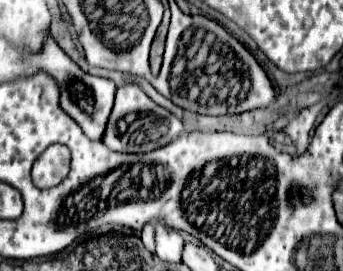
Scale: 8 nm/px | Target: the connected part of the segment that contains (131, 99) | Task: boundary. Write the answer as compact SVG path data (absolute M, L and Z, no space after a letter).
M128 83L118 87L116 91L116 101L108 117L102 143L108 149L120 151L120 153L146 153L162 145L168 145L172 139L180 135L180 131L182 131L182 121L176 115L156 105L136 83Z

